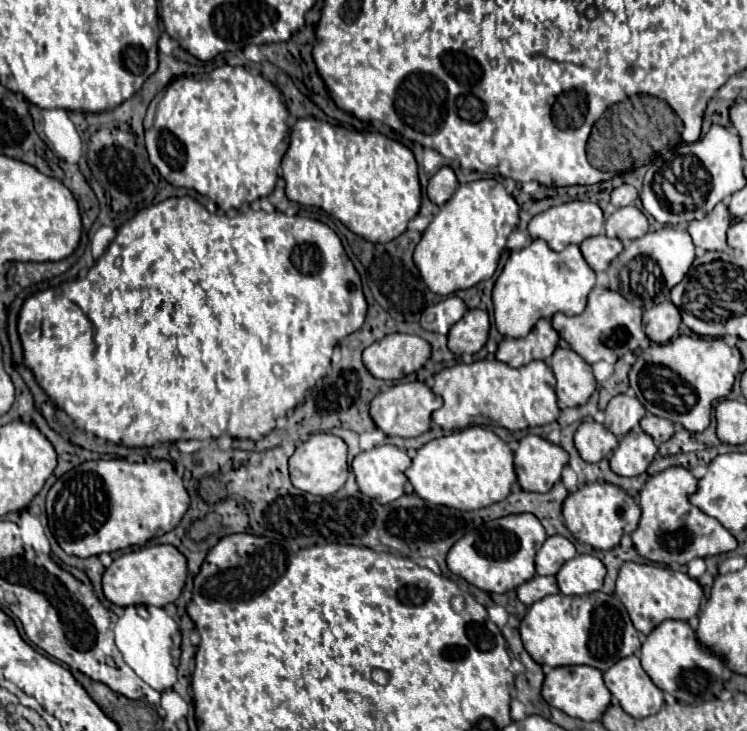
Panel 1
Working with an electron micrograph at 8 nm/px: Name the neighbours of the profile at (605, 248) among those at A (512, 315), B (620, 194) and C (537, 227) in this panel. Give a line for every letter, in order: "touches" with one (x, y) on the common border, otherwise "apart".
A: touches (581, 253)
B: apart
C: touches (588, 238)

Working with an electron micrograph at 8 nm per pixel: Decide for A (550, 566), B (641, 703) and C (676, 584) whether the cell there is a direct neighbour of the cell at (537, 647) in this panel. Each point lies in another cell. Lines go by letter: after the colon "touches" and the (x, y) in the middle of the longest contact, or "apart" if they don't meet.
A: apart
B: touches (620, 659)
C: touches (628, 614)

